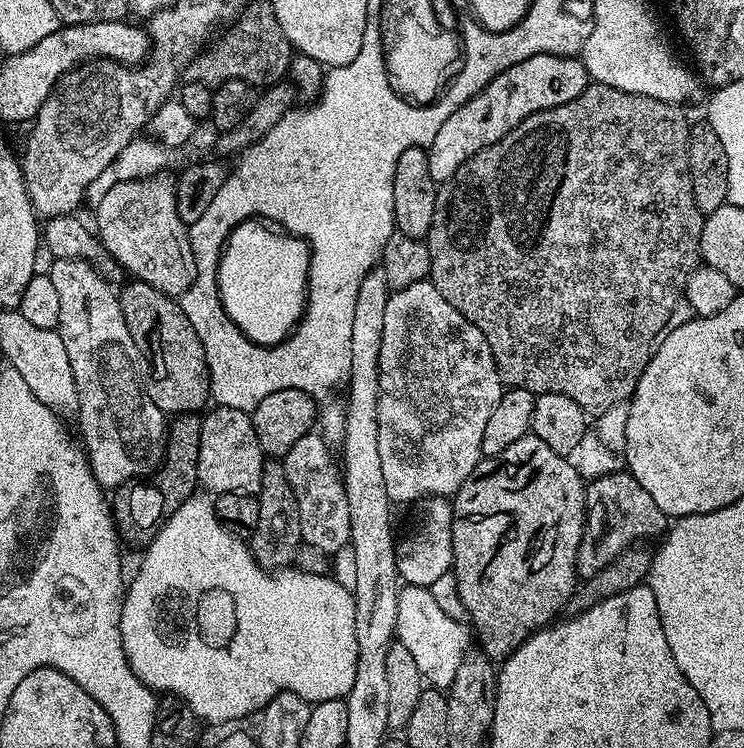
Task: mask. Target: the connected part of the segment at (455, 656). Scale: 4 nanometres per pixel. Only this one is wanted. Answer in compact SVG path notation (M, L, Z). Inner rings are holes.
M404 584L403 587L399 589L400 593L400 622L396 629L396 640L402 645L406 646L406 650L410 650L410 655L414 658L414 663L418 665L418 670L422 674L422 678L426 681L431 687L439 688L441 690L447 690L449 686L454 682L454 674L458 670L458 666L460 663L466 659L469 655L470 649L468 649L468 636L470 640L470 632L467 627L463 628L462 625L459 624L458 621L455 620L454 617L451 616L450 613L447 612L446 609L443 608L442 605L436 601L435 591L432 588L423 588L422 586L414 586L413 584Z

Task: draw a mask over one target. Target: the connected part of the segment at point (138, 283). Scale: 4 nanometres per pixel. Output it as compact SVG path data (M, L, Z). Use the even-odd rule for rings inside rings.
M133 279L130 283L125 286L124 292L121 291L119 293L120 297L120 309L122 310L122 314L126 318L126 326L130 330L130 334L132 335L133 345L138 349L140 348L140 352L142 355L148 359L148 368L152 371L152 381L149 384L146 384L146 391L148 393L148 397L150 398L150 402L154 402L154 406L158 406L158 410L162 410L166 414L196 414L201 411L205 407L204 403L209 403L210 397L212 395L212 379L210 378L210 374L208 373L208 363L206 362L206 354L204 353L204 347L202 346L202 342L198 338L198 334L194 330L194 326L190 322L190 318L186 318L186 314L184 313L183 307L173 297L167 296L166 294L162 294L158 290L154 290L154 286L150 286L149 284L143 284L141 280Z

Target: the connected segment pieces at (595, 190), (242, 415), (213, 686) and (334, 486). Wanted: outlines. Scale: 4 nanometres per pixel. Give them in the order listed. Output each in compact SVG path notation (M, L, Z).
M592 82L582 90L582 94L578 94L578 98L574 98L570 102L562 102L562 106L554 106L550 110L530 114L530 118L526 118L518 127L510 130L510 134L506 134L506 138L478 150L478 154L474 154L449 180L443 181L439 185L434 206L434 222L426 237L430 254L430 279L438 290L438 294L442 294L442 298L446 298L446 302L450 302L450 306L454 306L454 310L458 310L458 314L462 314L471 324L478 326L478 330L482 330L482 338L486 338L486 342L490 346L490 354L494 358L501 381L508 388L521 388L533 394L542 392L566 394L566 398L574 398L574 402L578 402L578 406L582 406L585 414L599 414L610 410L610 406L623 404L636 389L638 378L644 373L644 367L650 362L658 343L658 337L665 331L664 323L671 318L676 303L681 303L686 278L701 263L700 239L702 238L705 213L701 212L699 206L694 202L692 175L690 174L690 138L688 137L690 123L688 124L687 118L680 111L681 109L677 105L662 102L658 98L650 98L642 94L618 90L614 86Z
M213 407L213 412L205 411L200 421L200 445L198 446L198 466L196 478L199 487L205 493L221 496L222 494L246 494L256 496L262 486L262 470L266 459L254 422L249 413L233 408Z
M194 494L172 517L158 530L158 534L143 549L144 561L140 564L140 573L131 577L124 594L124 605L120 615L120 633L122 646L128 659L128 665L147 688L157 694L173 692L177 701L183 702L195 715L197 721L209 720L212 724L228 724L231 720L240 720L243 716L259 713L280 692L293 692L309 702L339 700L347 697L354 686L354 670L358 662L358 642L354 634L356 621L356 598L346 587L333 580L331 575L319 576L316 572L299 572L296 566L283 570L269 571L252 557L252 549L244 544L237 533L229 530L218 518L213 497L208 494Z
M313 430L306 433L282 458L286 470L286 482L290 482L290 490L294 490L294 498L298 498L298 514L300 515L300 538L316 552L334 554L338 550L349 547L352 538L350 526L350 506L346 498L346 490L342 479L342 468L338 456L332 453L333 445Z

